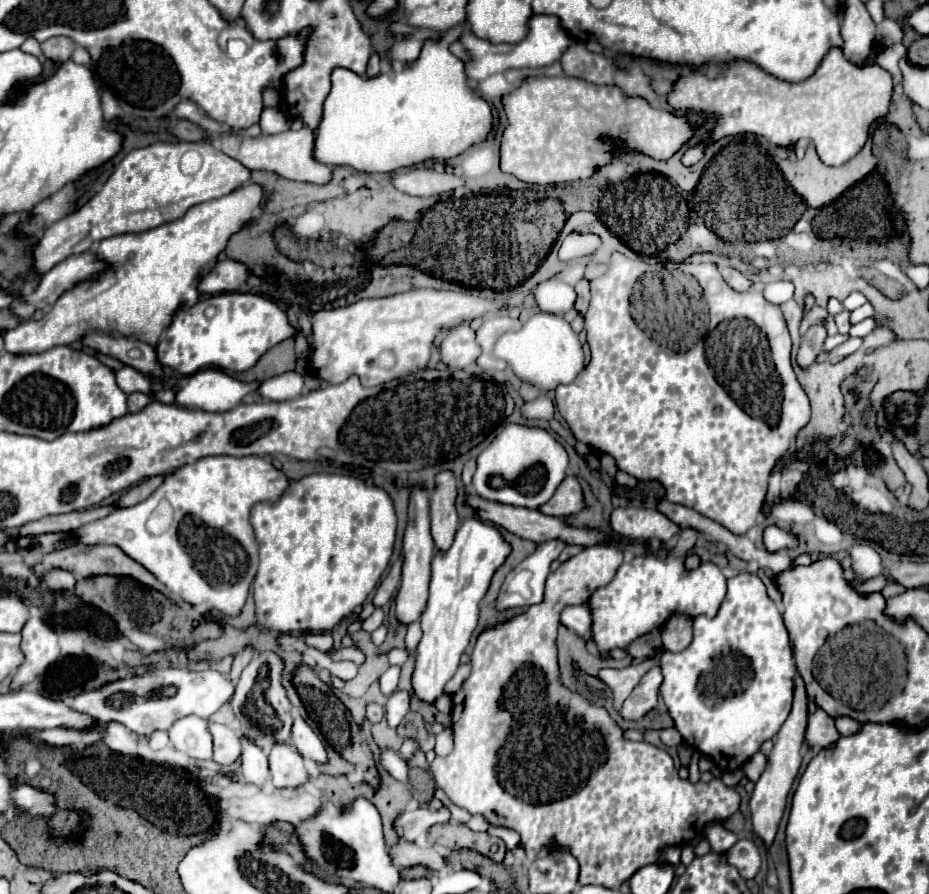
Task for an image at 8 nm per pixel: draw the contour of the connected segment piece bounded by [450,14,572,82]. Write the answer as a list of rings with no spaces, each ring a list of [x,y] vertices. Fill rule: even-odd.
[[[540,14],[540,16],[530,18],[526,38],[516,42],[516,44],[492,44],[490,40],[480,40],[472,32],[464,32],[456,42],[450,44],[450,52],[454,56],[458,56],[460,60],[464,60],[468,80],[480,82],[480,80],[492,76],[494,72],[506,72],[510,68],[520,70],[520,68],[546,68],[546,66],[552,66],[556,60],[560,60],[560,56],[564,54],[564,50],[570,44],[572,44],[572,38],[564,30],[564,26],[560,24],[560,18]]]

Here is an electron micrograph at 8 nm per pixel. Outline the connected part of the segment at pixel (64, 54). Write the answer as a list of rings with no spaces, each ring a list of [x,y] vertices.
[[[66,36],[50,38],[42,42],[40,48],[42,48],[42,54],[54,62],[66,62],[72,56],[72,40],[68,40]]]

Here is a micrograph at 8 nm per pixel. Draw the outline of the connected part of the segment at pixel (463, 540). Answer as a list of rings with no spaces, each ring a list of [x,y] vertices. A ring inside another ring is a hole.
[[[466,518],[456,530],[456,538],[454,538],[452,546],[448,550],[436,550],[434,552],[430,596],[428,596],[426,610],[422,612],[422,618],[420,618],[422,620],[422,640],[416,648],[416,670],[412,676],[412,684],[414,684],[416,696],[420,700],[434,702],[438,696],[444,694],[444,684],[454,676],[454,672],[460,664],[460,658],[462,658],[462,654],[470,642],[470,636],[478,624],[478,616],[480,616],[478,604],[486,596],[494,572],[504,564],[504,560],[510,556],[510,552],[512,552],[512,548],[504,540],[500,530],[496,526],[480,522],[478,518]]]

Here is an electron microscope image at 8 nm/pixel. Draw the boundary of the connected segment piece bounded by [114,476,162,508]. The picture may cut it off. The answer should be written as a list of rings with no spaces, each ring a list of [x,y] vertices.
[[[156,476],[156,478],[148,478],[148,480],[140,482],[138,486],[130,488],[126,494],[122,494],[122,496],[114,502],[114,506],[116,506],[116,508],[128,508],[128,506],[134,506],[134,504],[146,500],[146,498],[160,486],[160,482],[162,482],[160,476]]]

